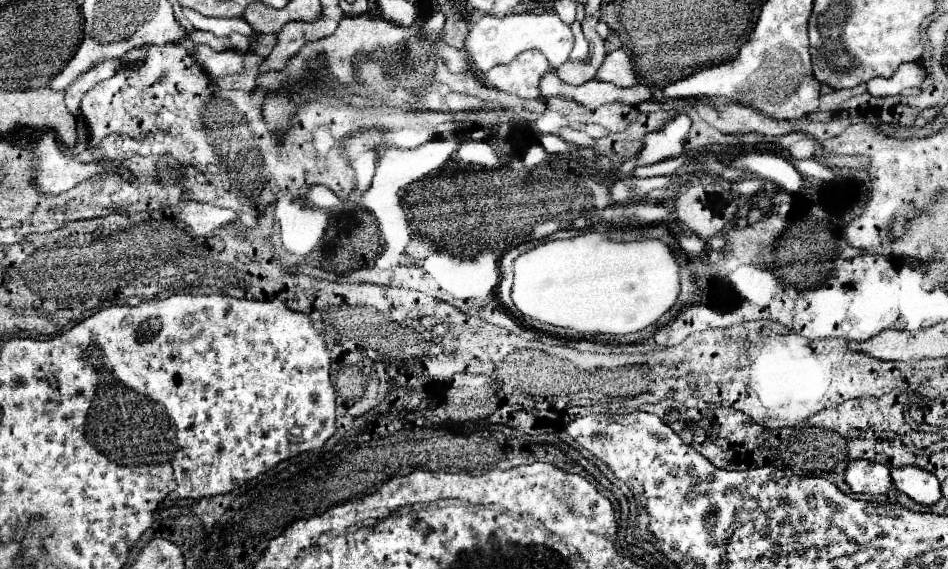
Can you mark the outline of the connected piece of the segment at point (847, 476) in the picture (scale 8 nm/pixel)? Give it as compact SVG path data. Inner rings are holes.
M864 458L848 462L844 470L844 480L850 490L858 494L882 494L892 486L890 470Z

